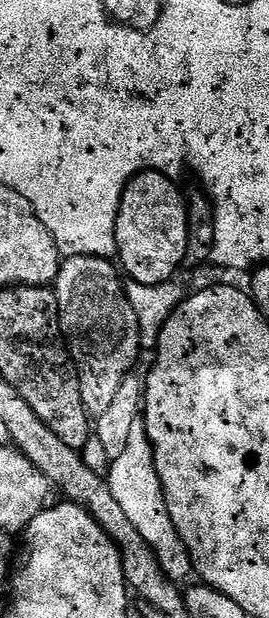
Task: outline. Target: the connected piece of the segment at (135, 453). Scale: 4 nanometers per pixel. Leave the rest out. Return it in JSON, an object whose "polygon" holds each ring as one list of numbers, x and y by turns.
{"polygon":[[143,420,134,423,126,451,116,461,110,461,103,442,95,435,81,450,81,457,86,467,89,467,99,477,106,477,110,491,114,491,114,499,118,499,122,511,126,511,130,523,138,527,142,539,150,543,154,555,158,555,158,563,162,563,162,571,166,571,168,578,177,583,184,583,188,576,193,576,192,556,174,527,174,519,170,519,170,511,166,507,164,498,164,484,158,479,154,451]]}

